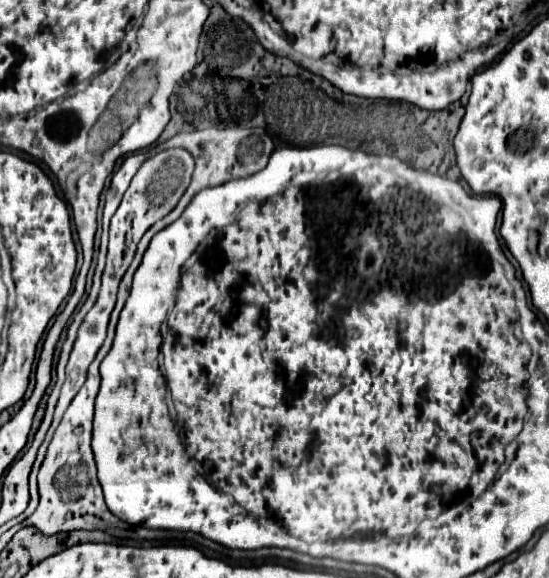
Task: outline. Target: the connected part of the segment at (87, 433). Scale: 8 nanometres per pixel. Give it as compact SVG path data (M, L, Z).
M131 268L127 272L127 276L123 278L121 286L119 286L119 294L117 294L117 304L115 310L111 314L111 322L109 322L109 336L103 344L103 348L99 350L97 358L93 360L93 364L89 366L89 374L87 374L87 382L83 384L83 388L77 392L77 396L73 398L73 402L69 404L67 412L63 414L61 424L57 426L53 440L47 448L45 460L39 468L39 506L37 510L31 514L31 526L37 528L39 532L43 532L45 536L57 534L57 532L71 532L71 530L103 530L115 538L129 538L131 536L131 526L125 522L119 522L109 508L105 506L103 500L103 492L97 480L97 468L95 468L95 460L93 460L93 452L91 452L91 422L93 422L93 402L95 396L99 392L99 364L105 358L105 354L111 348L111 340L113 340L113 332L115 332L115 324L117 324L117 316L129 296L129 282L131 276Z

